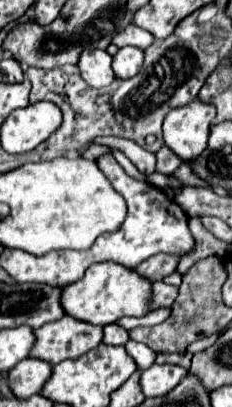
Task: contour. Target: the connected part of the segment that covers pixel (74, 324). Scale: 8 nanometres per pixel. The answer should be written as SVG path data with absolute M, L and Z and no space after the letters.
M63 316L57 322L45 324L35 330L37 342L29 356L51 362L53 366L63 360L75 360L81 354L97 348L103 340L101 326L89 326L87 322L77 322L77 318Z

